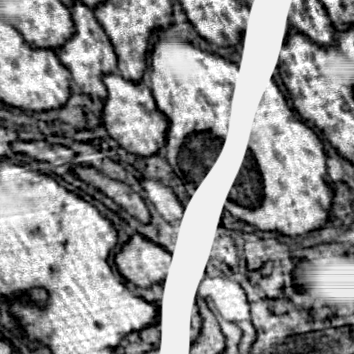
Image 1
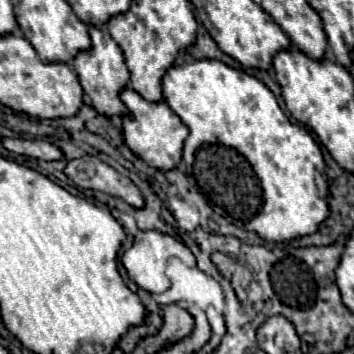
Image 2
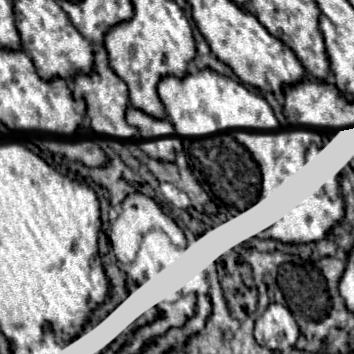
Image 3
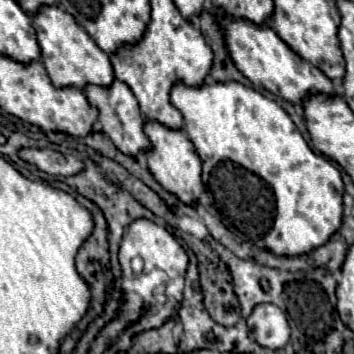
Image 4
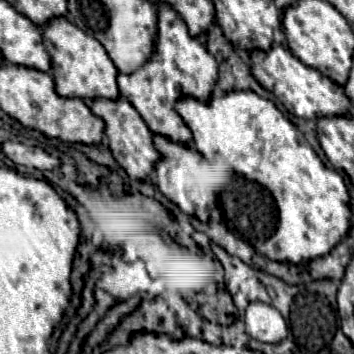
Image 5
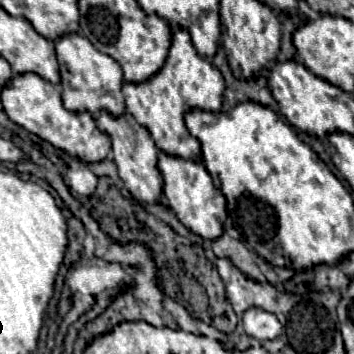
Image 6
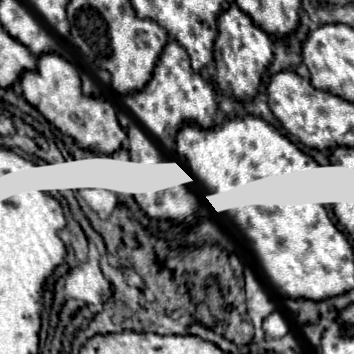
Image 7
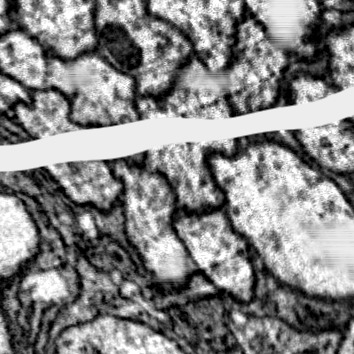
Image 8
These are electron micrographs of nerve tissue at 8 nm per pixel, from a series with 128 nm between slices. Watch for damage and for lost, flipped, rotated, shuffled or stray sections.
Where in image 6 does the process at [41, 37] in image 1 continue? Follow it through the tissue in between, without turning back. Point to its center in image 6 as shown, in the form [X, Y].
[91, 82]

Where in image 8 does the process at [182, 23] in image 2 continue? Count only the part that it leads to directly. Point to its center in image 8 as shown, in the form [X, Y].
[199, 105]

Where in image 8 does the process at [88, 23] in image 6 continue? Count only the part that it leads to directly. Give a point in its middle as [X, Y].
[153, 52]

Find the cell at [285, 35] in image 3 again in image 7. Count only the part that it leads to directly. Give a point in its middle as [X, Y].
[340, 60]

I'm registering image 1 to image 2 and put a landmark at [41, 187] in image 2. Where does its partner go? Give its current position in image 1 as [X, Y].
[30, 185]

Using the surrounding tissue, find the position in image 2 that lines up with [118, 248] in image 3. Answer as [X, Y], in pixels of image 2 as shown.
[128, 268]

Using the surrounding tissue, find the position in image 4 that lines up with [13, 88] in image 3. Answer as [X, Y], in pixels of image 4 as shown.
[20, 81]

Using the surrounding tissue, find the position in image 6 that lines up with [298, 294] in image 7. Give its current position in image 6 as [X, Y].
[314, 271]

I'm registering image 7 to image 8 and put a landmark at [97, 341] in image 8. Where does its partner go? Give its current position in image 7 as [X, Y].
[108, 351]

